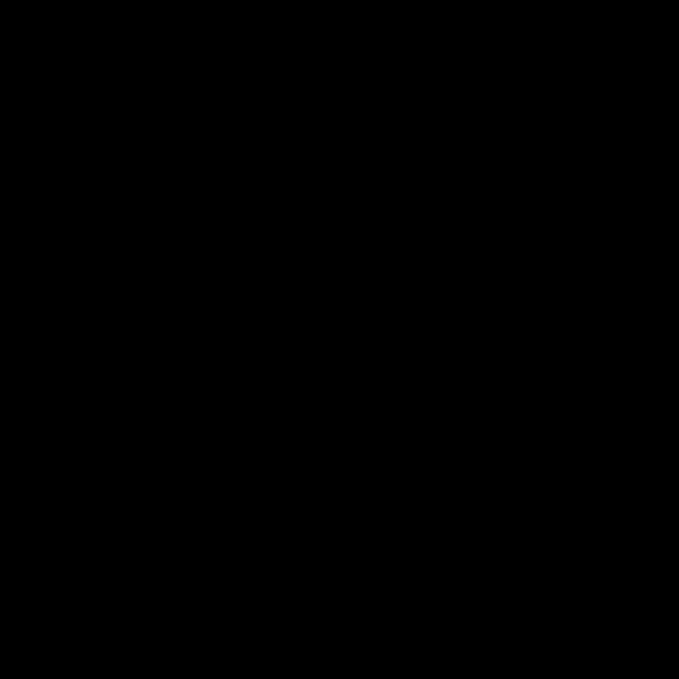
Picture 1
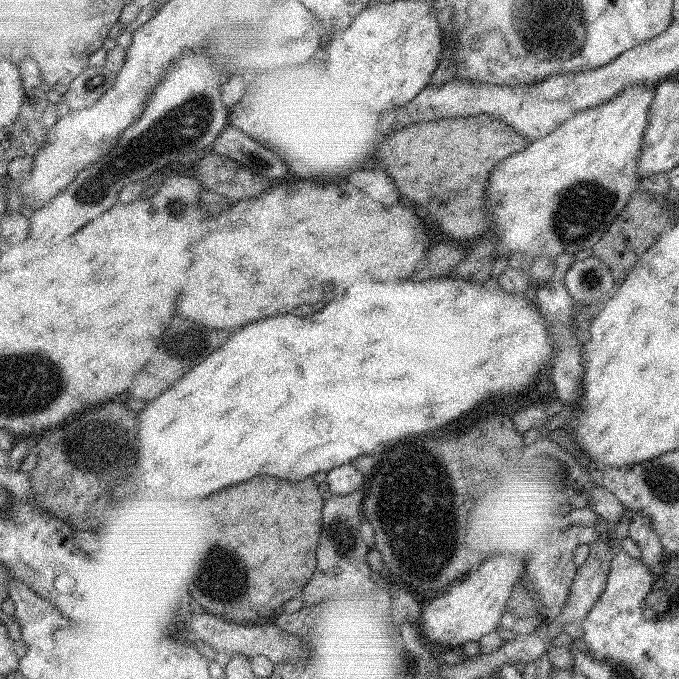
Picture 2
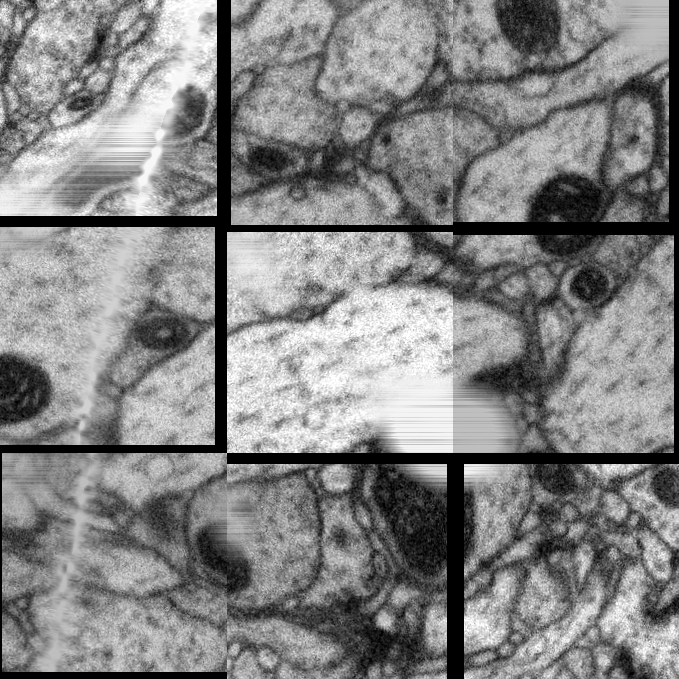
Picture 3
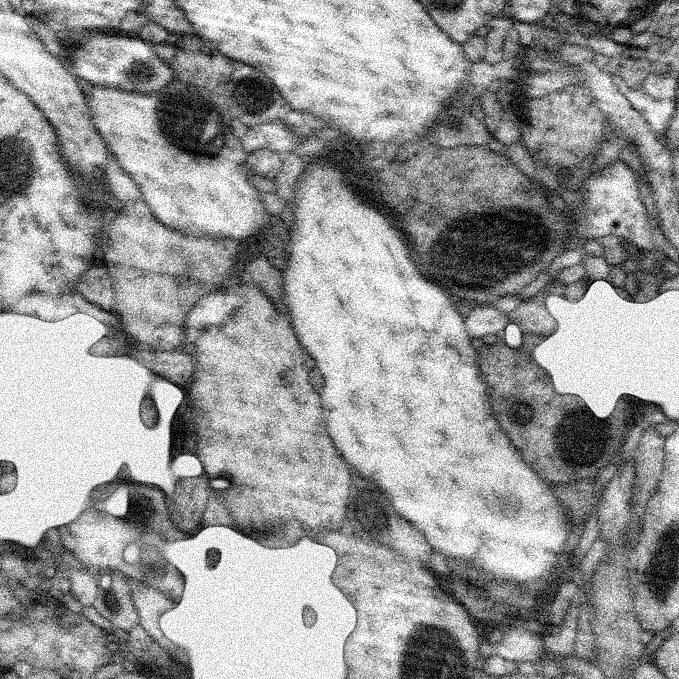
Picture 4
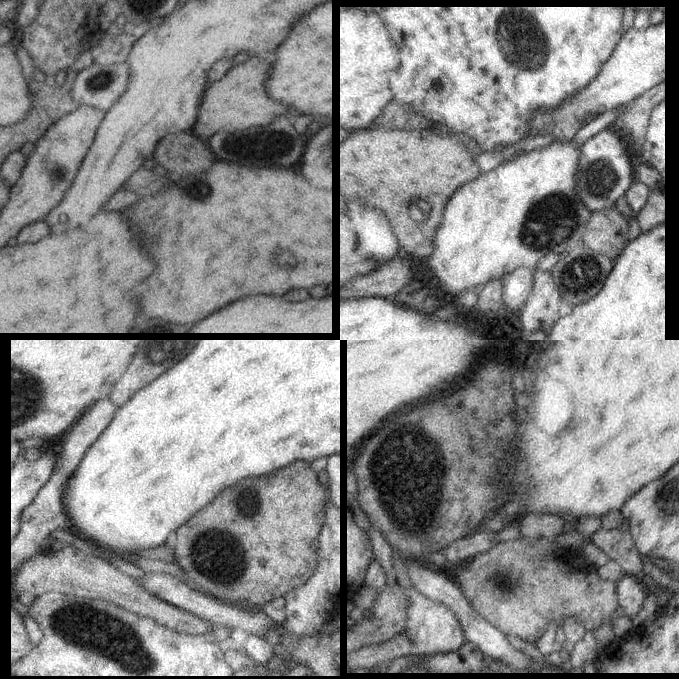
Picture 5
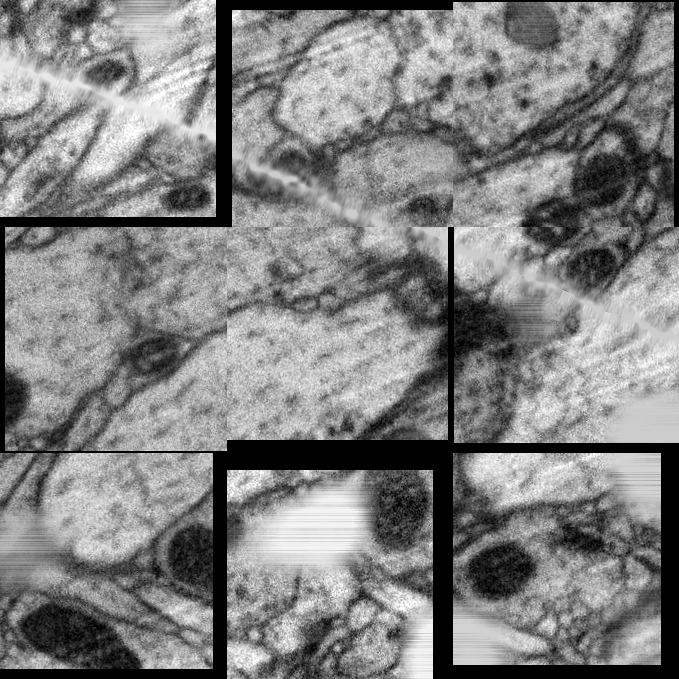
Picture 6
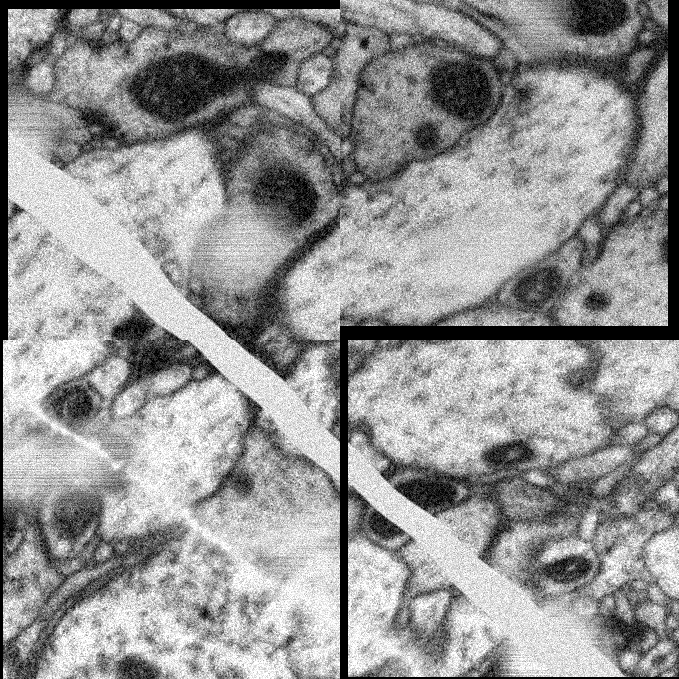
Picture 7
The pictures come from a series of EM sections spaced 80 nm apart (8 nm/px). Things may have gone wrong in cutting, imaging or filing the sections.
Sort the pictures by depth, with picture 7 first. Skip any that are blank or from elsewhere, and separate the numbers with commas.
7, 6, 5, 4, 3, 2

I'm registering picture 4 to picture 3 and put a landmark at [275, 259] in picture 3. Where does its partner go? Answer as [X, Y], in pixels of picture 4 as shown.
[261, 419]

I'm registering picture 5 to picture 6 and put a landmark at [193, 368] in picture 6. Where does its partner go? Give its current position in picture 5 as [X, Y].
[192, 360]

